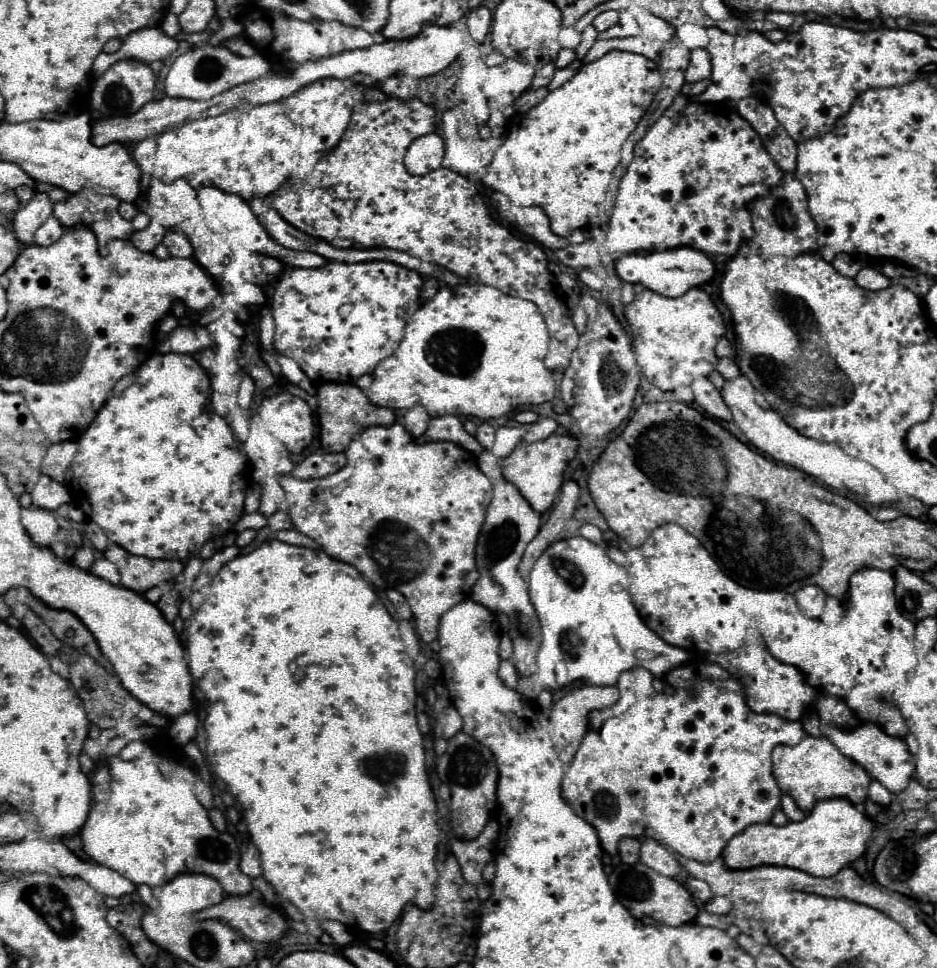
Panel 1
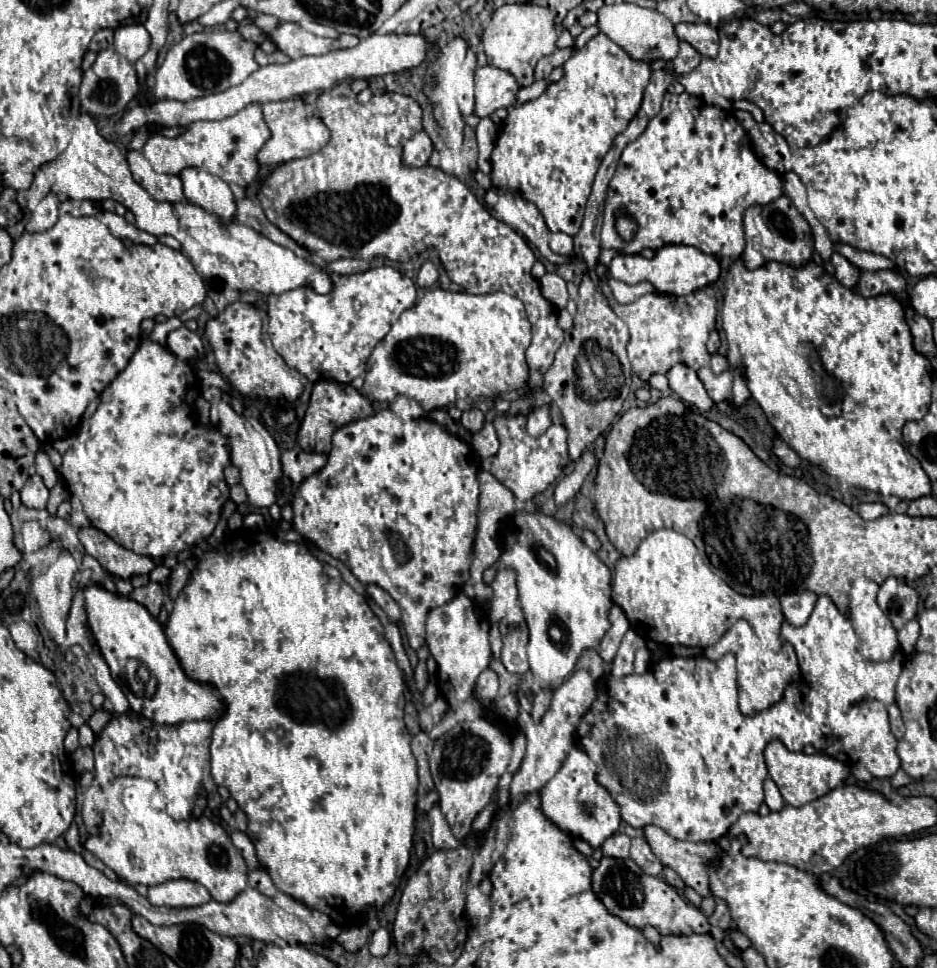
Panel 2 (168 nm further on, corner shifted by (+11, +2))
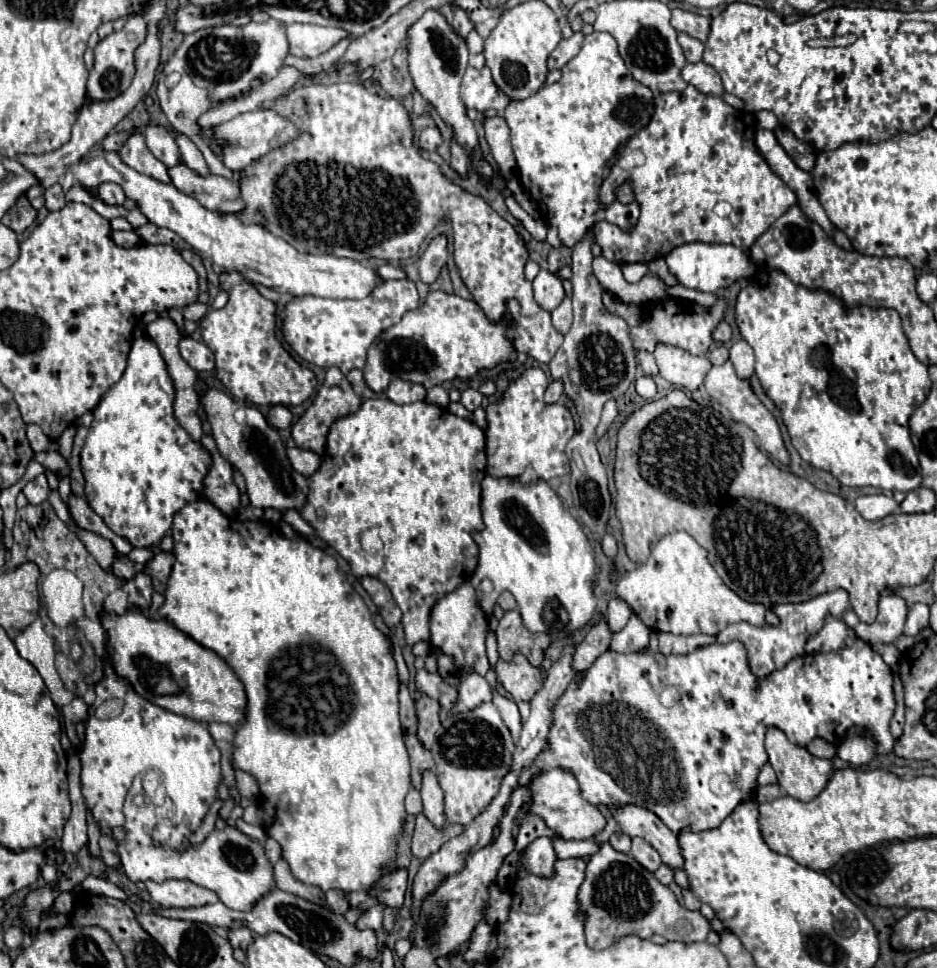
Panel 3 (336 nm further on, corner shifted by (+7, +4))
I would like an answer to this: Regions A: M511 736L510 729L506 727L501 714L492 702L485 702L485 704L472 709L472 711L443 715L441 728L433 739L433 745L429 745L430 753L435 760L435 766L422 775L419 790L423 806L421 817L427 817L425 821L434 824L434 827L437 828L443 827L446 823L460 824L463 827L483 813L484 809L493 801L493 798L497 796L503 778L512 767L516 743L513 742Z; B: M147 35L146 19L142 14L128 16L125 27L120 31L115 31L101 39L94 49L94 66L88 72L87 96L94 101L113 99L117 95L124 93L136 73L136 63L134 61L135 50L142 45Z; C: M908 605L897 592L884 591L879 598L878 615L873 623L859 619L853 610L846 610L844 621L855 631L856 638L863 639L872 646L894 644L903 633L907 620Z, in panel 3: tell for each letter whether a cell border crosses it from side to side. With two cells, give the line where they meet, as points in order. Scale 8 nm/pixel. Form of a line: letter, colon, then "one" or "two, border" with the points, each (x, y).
A: two, border (433, 769), (438, 785), (443, 792), (443, 812), (447, 822)
B: one
C: one

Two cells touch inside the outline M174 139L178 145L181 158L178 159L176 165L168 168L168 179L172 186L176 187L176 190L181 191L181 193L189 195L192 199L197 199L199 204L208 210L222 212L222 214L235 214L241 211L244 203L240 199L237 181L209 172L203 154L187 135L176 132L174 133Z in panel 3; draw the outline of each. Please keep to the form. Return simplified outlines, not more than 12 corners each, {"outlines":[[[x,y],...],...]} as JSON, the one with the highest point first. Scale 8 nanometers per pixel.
{"outlines":[[[174,133],[183,162],[209,175],[207,162],[187,135]],[[182,158],[168,168],[176,190],[214,212],[243,209],[237,181],[199,175]]]}

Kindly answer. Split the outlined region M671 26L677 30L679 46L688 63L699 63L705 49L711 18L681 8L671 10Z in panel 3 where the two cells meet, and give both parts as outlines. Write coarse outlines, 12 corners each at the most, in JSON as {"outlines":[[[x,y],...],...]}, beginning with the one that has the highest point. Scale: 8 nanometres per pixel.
{"outlines":[[[681,8],[671,10],[677,32],[705,42],[711,18]],[[678,32],[677,40],[688,63],[699,63],[704,42]]]}

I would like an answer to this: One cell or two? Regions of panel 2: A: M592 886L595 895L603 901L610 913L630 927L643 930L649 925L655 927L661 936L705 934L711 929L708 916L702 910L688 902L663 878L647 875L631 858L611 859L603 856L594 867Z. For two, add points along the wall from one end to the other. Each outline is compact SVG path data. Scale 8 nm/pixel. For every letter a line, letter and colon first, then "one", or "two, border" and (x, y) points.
A: one

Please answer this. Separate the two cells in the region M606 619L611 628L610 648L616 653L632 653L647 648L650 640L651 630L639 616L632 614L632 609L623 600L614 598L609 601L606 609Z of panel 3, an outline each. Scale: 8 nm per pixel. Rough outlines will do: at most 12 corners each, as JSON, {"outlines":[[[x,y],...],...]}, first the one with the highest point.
{"outlines":[[[617,598],[609,601],[606,619],[611,632],[623,629],[631,607]],[[631,614],[612,632],[610,648],[632,653],[647,648],[651,630]]]}

